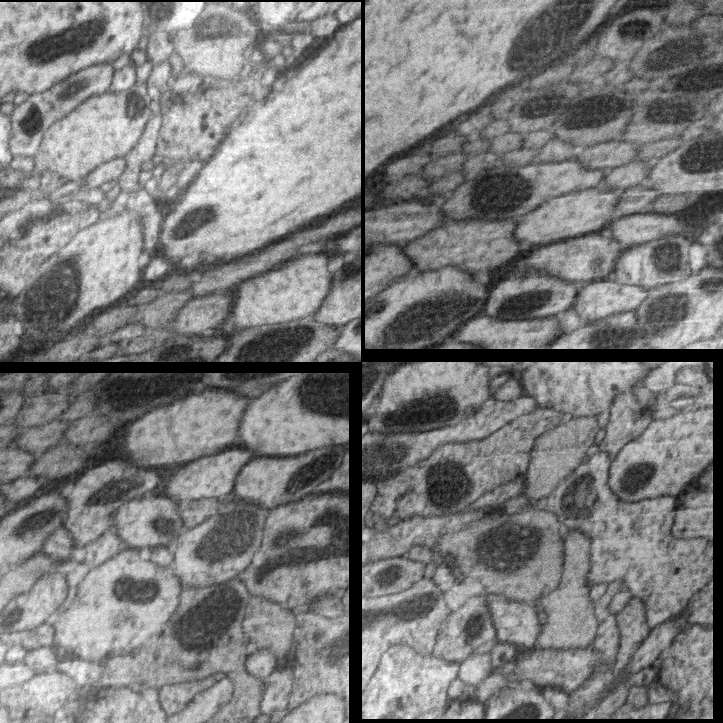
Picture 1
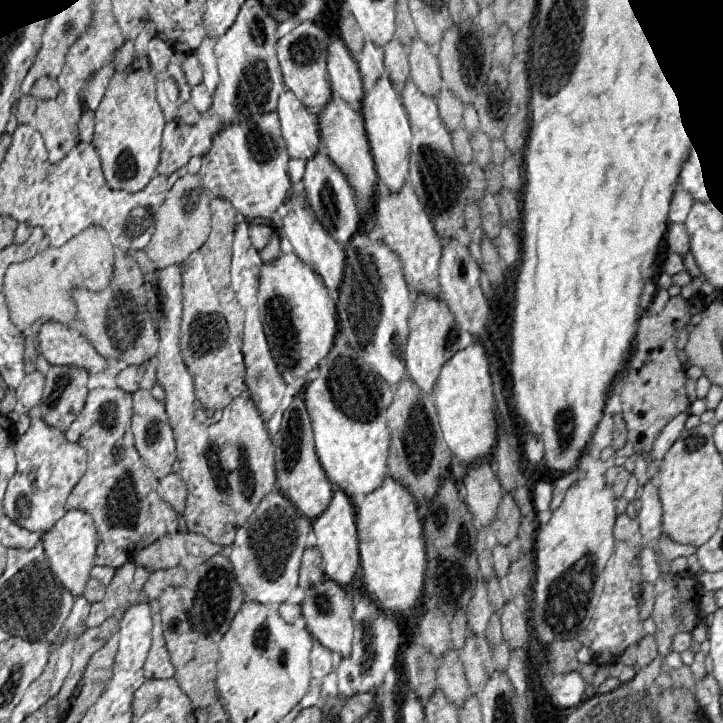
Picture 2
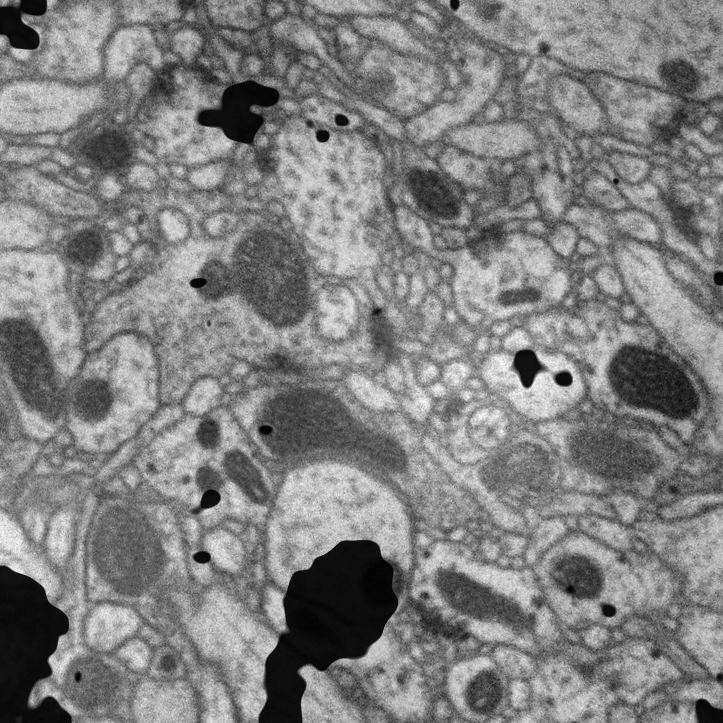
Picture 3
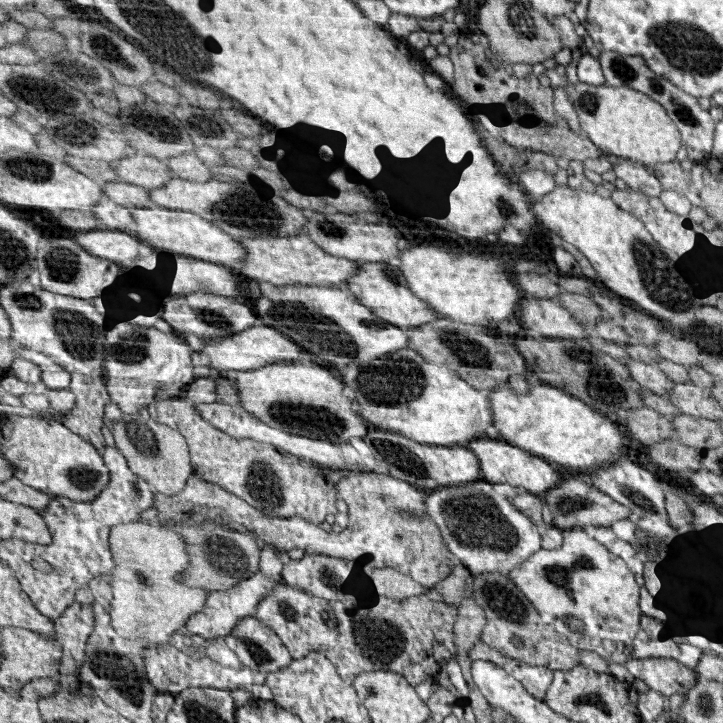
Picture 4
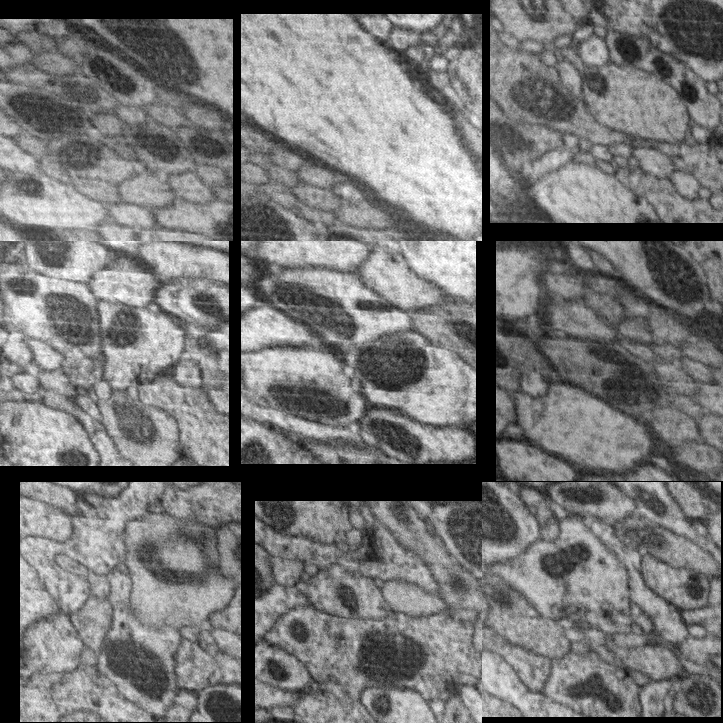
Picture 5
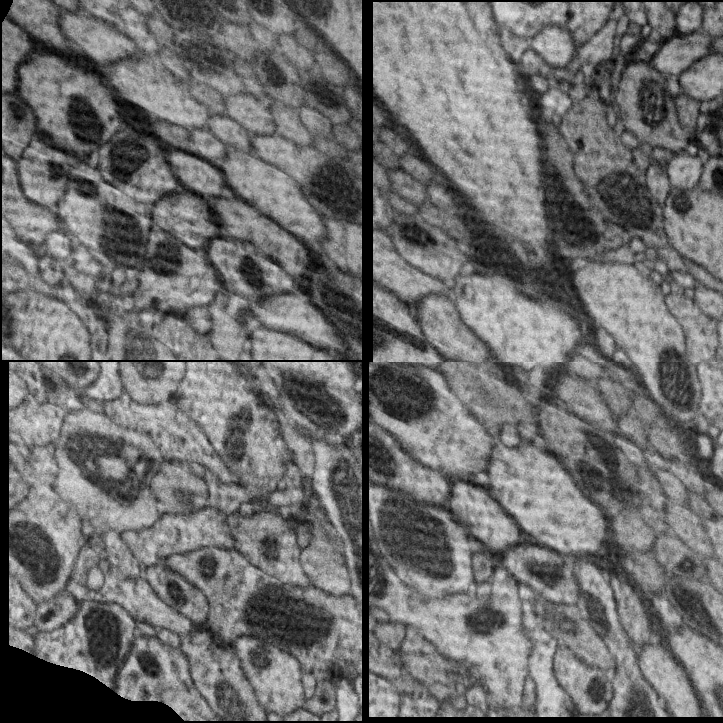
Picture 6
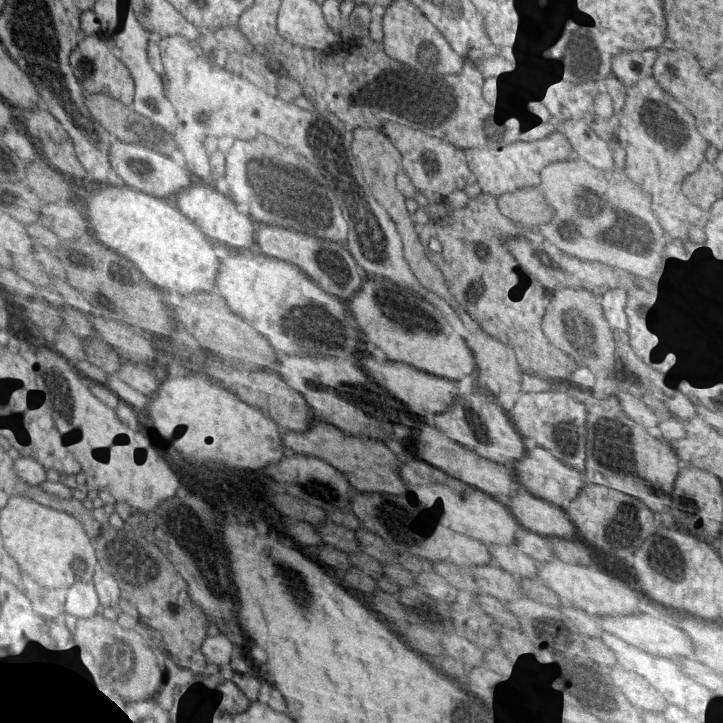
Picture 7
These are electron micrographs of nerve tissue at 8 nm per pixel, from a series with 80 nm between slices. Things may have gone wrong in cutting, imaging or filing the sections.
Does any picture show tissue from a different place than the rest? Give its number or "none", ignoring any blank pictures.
3

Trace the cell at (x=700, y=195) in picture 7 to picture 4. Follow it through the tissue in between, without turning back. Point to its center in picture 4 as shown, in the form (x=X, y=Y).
(x=73, y=630)

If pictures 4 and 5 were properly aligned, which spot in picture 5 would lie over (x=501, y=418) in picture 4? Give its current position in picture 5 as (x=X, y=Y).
(x=514, y=416)

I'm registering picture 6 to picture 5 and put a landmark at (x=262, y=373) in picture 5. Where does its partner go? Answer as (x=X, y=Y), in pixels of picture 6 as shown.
(x=265, y=353)

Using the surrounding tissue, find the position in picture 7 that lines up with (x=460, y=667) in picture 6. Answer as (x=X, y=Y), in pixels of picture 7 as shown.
(x=225, y=66)

